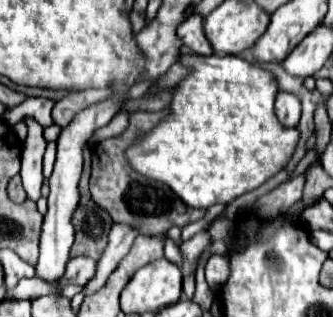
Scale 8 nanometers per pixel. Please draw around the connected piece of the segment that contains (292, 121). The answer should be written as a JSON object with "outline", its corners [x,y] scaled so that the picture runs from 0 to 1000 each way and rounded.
{"outline":[[[832,293],[826,363],[850,401],[886,401],[904,369],[904,325],[874,293]]]}

